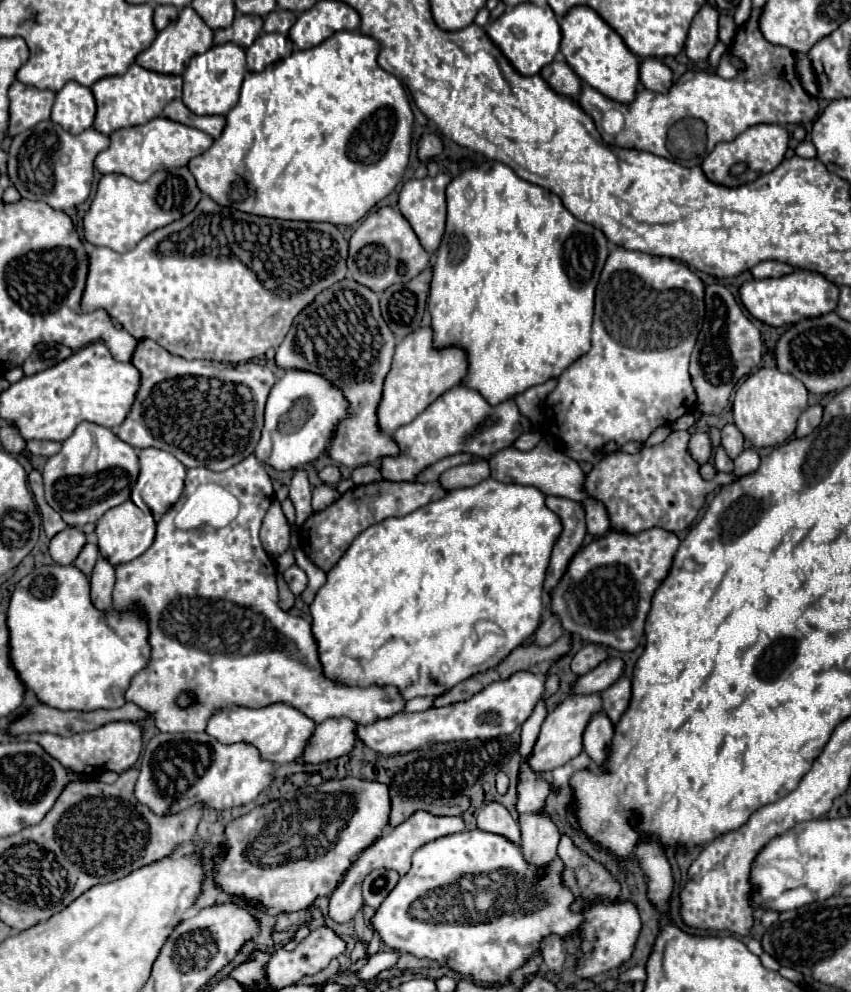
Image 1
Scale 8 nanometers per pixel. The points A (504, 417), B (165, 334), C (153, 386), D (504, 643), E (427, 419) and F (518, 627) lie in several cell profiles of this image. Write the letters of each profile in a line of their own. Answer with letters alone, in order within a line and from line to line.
A E
B
C
D F

